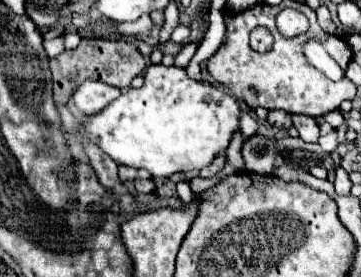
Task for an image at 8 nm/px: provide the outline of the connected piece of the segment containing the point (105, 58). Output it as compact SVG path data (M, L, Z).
M92 38L82 40L80 46L72 52L62 52L54 60L50 60L52 70L52 84L54 84L54 100L58 104L66 104L68 98L74 94L74 90L86 80L100 80L106 84L112 84L116 88L130 88L130 82L140 76L146 68L146 60L130 40L104 40L104 38Z

